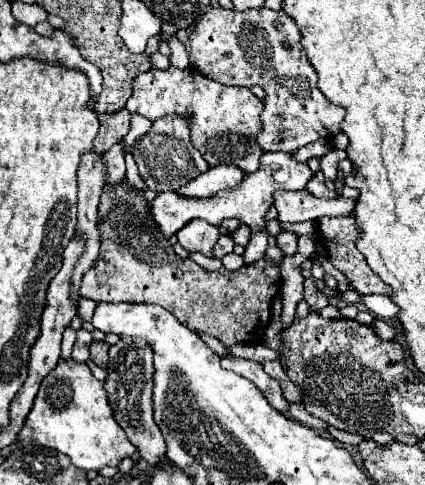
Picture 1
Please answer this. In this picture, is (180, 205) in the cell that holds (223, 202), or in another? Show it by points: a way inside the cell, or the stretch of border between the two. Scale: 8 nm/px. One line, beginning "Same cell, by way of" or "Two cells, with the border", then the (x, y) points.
Same cell, by way of (202, 209)

